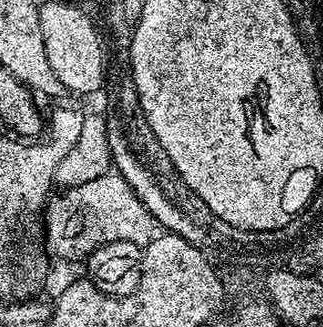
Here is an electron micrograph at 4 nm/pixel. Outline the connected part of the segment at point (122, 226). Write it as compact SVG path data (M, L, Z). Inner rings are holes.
M109 172L89 183L71 186L49 197L42 230L52 241L60 258L87 259L98 248L111 242L129 242L141 248L149 246L158 236L157 222L135 195L130 184L117 172Z

